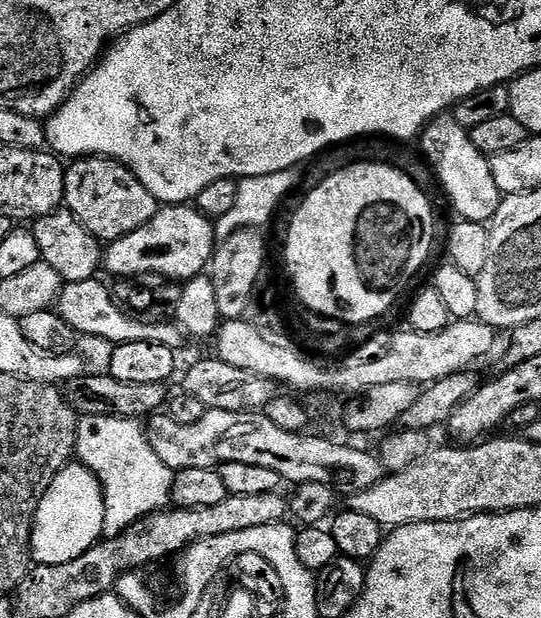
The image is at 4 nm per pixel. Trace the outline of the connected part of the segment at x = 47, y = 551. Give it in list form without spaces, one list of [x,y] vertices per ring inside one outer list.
[[[72,462],[53,478],[45,498],[39,503],[35,526],[31,532],[31,554],[35,564],[57,566],[81,558],[85,550],[98,544],[104,535],[105,498],[101,482],[84,464]]]

